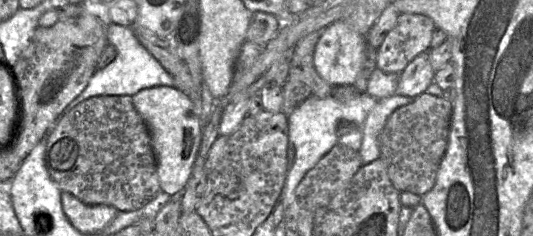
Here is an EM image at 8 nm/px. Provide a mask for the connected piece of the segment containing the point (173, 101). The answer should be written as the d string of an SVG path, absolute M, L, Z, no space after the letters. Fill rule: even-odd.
M173 86L142 89L132 96L132 102L150 133L161 191L170 196L182 193L201 144L202 121L195 114L194 104L186 94Z

